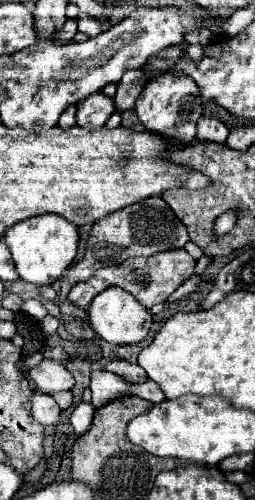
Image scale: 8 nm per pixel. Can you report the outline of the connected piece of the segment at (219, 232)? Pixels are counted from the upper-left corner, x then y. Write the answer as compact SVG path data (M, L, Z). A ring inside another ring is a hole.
M238 211L222 213L222 215L216 219L216 223L214 223L214 237L216 237L216 239L222 237L222 235L226 235L226 231L236 225L236 213L238 213Z

